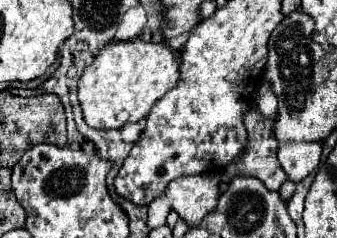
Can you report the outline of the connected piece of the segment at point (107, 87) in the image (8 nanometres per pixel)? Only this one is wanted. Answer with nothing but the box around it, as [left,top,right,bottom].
[78,38,178,130]

